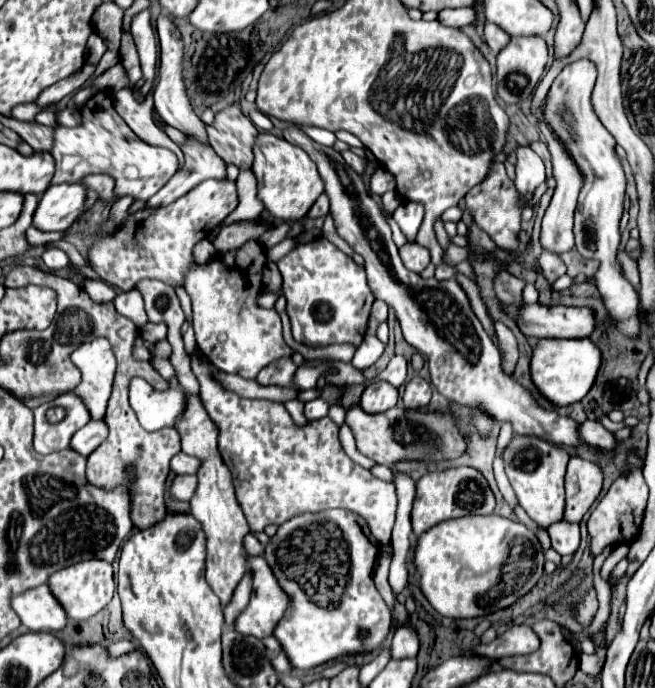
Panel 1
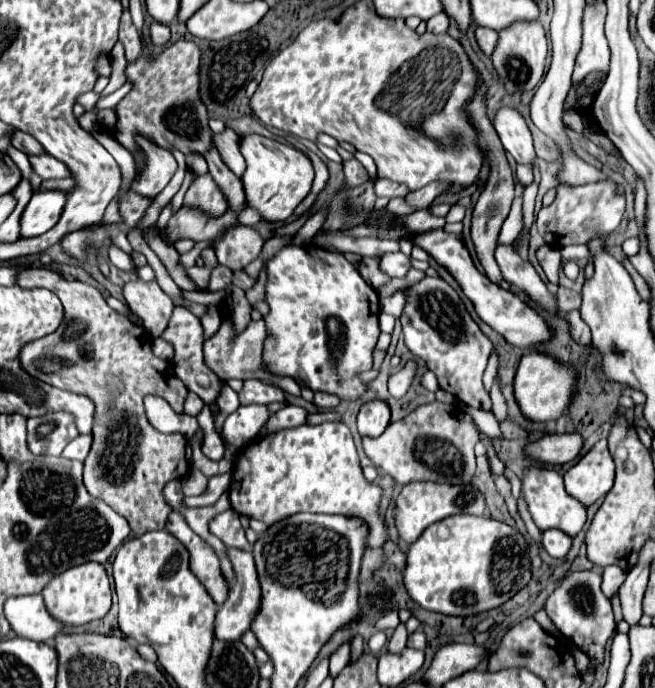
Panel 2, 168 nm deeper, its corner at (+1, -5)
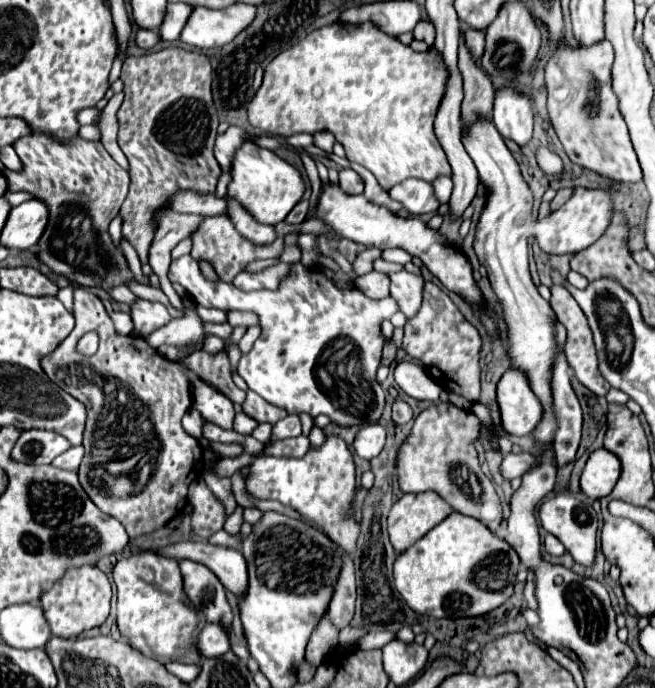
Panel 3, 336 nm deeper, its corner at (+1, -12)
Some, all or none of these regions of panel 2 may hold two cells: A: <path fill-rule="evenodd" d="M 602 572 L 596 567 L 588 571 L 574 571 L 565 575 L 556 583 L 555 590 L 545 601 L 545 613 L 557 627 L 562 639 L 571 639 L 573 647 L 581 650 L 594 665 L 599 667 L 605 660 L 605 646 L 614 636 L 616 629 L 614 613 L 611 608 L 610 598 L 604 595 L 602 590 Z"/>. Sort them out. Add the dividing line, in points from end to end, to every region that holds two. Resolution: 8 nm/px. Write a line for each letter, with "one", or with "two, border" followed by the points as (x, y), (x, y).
A: one

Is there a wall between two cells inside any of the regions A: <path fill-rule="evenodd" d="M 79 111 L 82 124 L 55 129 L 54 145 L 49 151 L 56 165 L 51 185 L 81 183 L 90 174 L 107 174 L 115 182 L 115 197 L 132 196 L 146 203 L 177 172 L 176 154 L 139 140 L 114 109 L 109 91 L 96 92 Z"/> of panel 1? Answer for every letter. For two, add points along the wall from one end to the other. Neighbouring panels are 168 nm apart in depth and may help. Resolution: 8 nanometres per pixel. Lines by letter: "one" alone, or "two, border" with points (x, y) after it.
A: one

